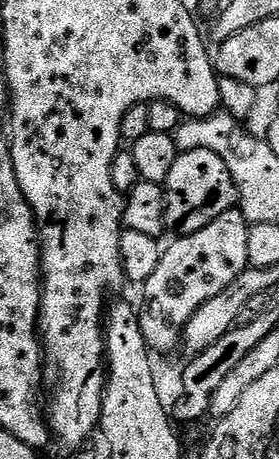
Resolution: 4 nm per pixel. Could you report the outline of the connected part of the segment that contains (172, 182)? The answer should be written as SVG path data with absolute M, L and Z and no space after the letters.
M208 149L183 151L176 157L164 184L166 193L166 226L179 236L191 235L204 229L216 217L231 210L239 198L238 189L228 165Z

